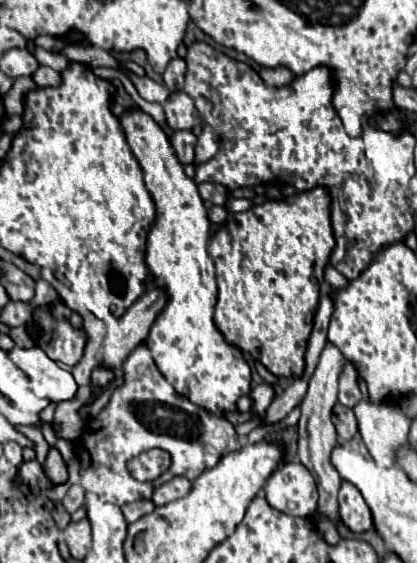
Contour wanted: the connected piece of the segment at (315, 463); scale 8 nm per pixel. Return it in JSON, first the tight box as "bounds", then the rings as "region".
{"bounds":[298,342,346,524],"region":[[[328,342],[322,356],[320,356],[316,372],[310,380],[308,394],[300,404],[302,416],[300,416],[300,422],[298,422],[298,458],[300,458],[300,464],[306,466],[310,470],[310,474],[314,476],[314,480],[316,480],[318,494],[320,494],[318,512],[322,512],[334,524],[338,520],[338,500],[336,500],[336,496],[338,496],[342,478],[338,478],[338,470],[334,470],[334,466],[330,466],[330,450],[334,450],[334,442],[338,442],[336,440],[338,436],[336,436],[336,430],[334,430],[334,424],[332,424],[332,408],[338,402],[338,378],[340,378],[340,372],[344,368],[344,362],[346,362],[346,358],[342,356],[342,352]]]}

